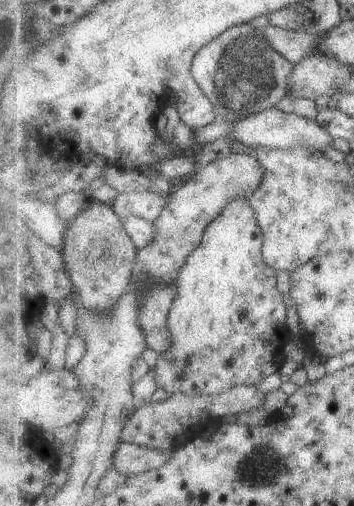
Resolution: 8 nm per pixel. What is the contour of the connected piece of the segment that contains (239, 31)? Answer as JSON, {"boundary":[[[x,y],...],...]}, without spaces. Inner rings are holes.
{"boundary":[[[252,23],[239,24],[220,34],[201,49],[194,62],[194,74],[211,98],[219,121],[239,122],[247,116],[271,109],[290,96],[289,82],[296,65],[287,60],[271,44],[266,28],[255,28]]]}

